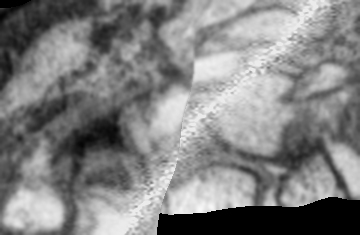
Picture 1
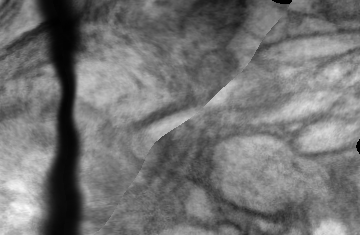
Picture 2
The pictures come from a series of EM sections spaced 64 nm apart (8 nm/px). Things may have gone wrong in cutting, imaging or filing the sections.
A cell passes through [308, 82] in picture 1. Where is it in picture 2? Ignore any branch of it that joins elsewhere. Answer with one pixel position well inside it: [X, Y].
[316, 138]

